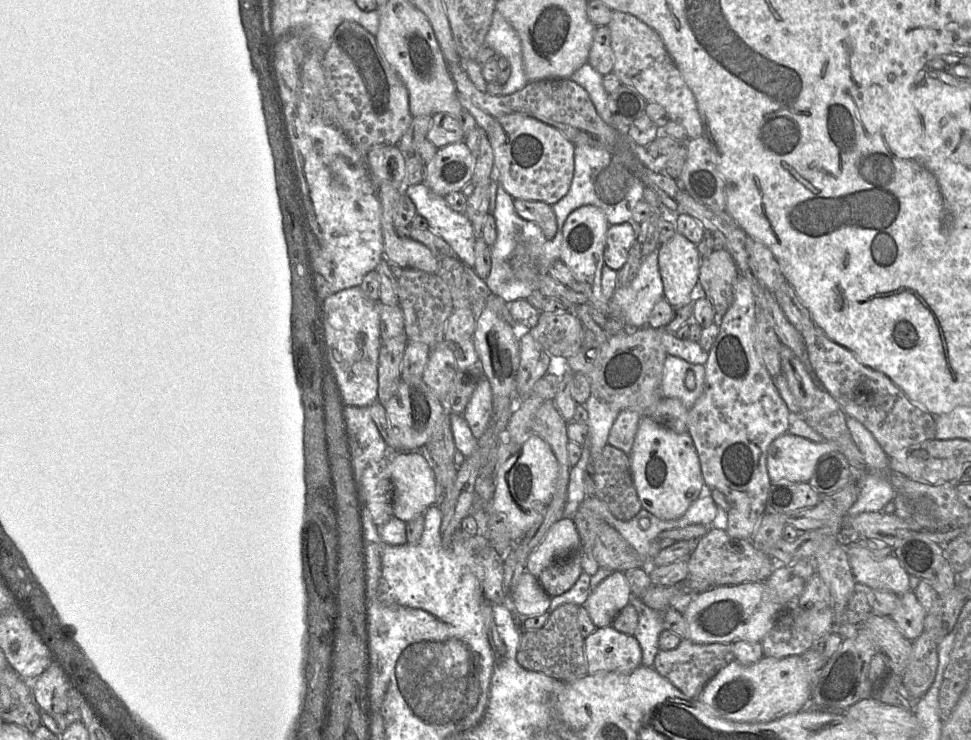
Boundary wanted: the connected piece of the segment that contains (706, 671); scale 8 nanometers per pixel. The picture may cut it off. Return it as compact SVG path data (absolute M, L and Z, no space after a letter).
M684 638L675 649L659 650L654 659L653 669L686 696L697 698L704 686L723 667L733 661L735 661L735 657L731 644L701 644L695 643L689 638Z

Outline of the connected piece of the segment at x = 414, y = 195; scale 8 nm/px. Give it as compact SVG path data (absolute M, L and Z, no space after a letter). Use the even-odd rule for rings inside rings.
M425 183L406 186L403 189L403 193L415 204L417 214L427 219L430 230L448 243L466 265L474 269L475 232L466 215L452 210L445 198L433 192Z

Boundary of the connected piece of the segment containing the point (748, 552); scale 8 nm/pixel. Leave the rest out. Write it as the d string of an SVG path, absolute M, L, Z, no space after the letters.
M715 526L698 539L688 555L688 565L689 576L704 579L713 587L765 581L774 569L773 560L758 550L750 540L732 537L725 529Z

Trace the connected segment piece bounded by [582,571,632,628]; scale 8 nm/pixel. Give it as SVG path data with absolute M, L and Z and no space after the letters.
M613 571L592 589L584 606L596 626L611 626L617 613L630 603L632 591L624 572Z

